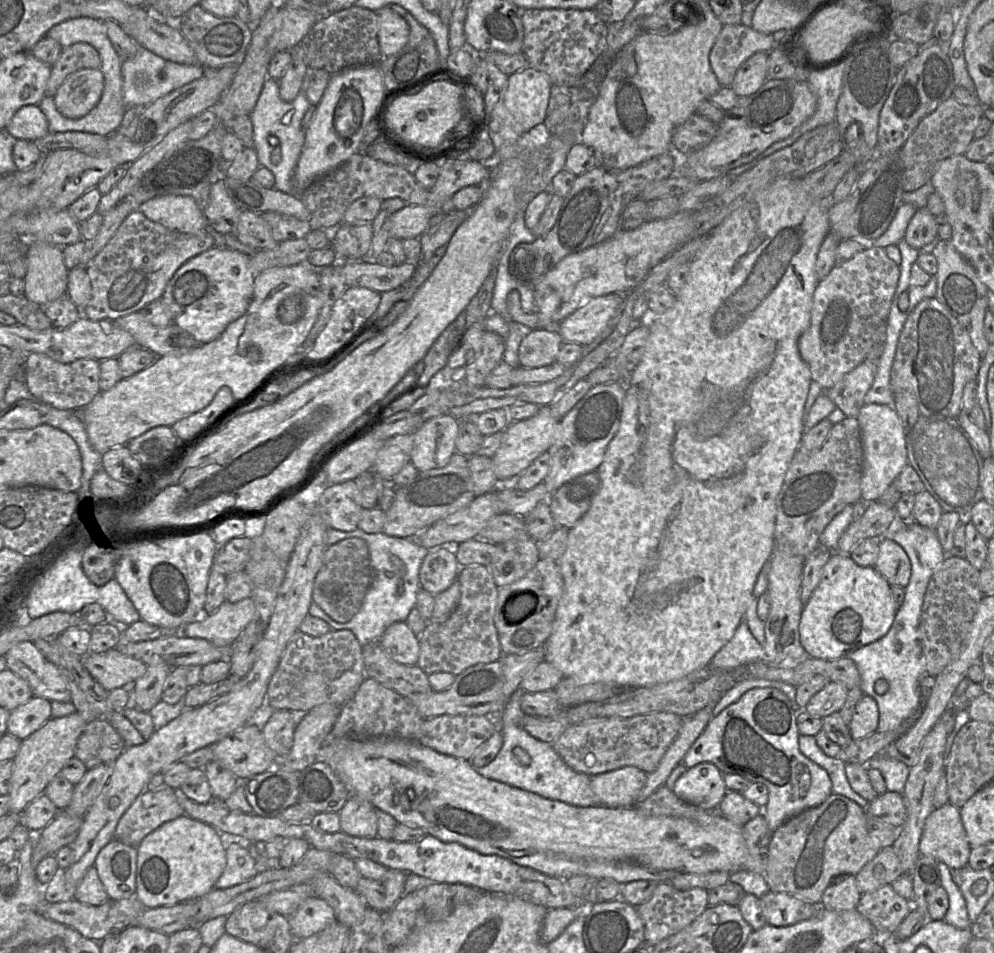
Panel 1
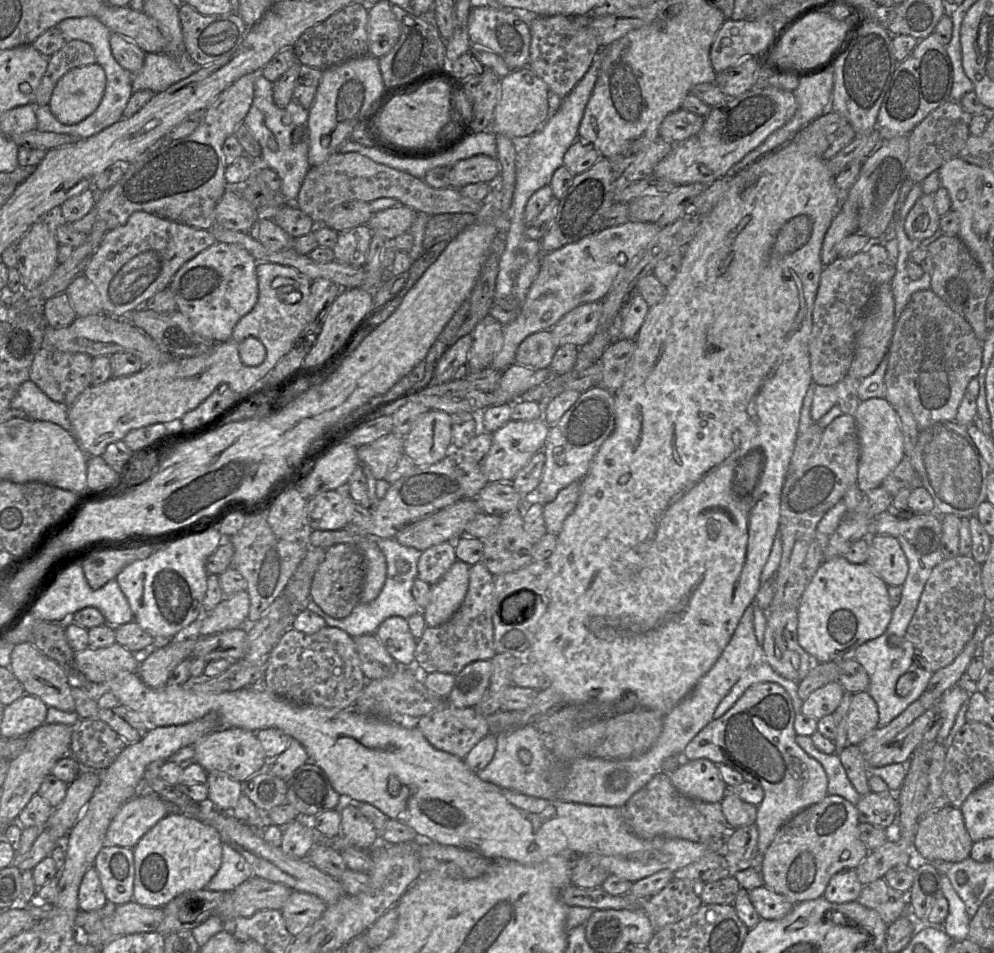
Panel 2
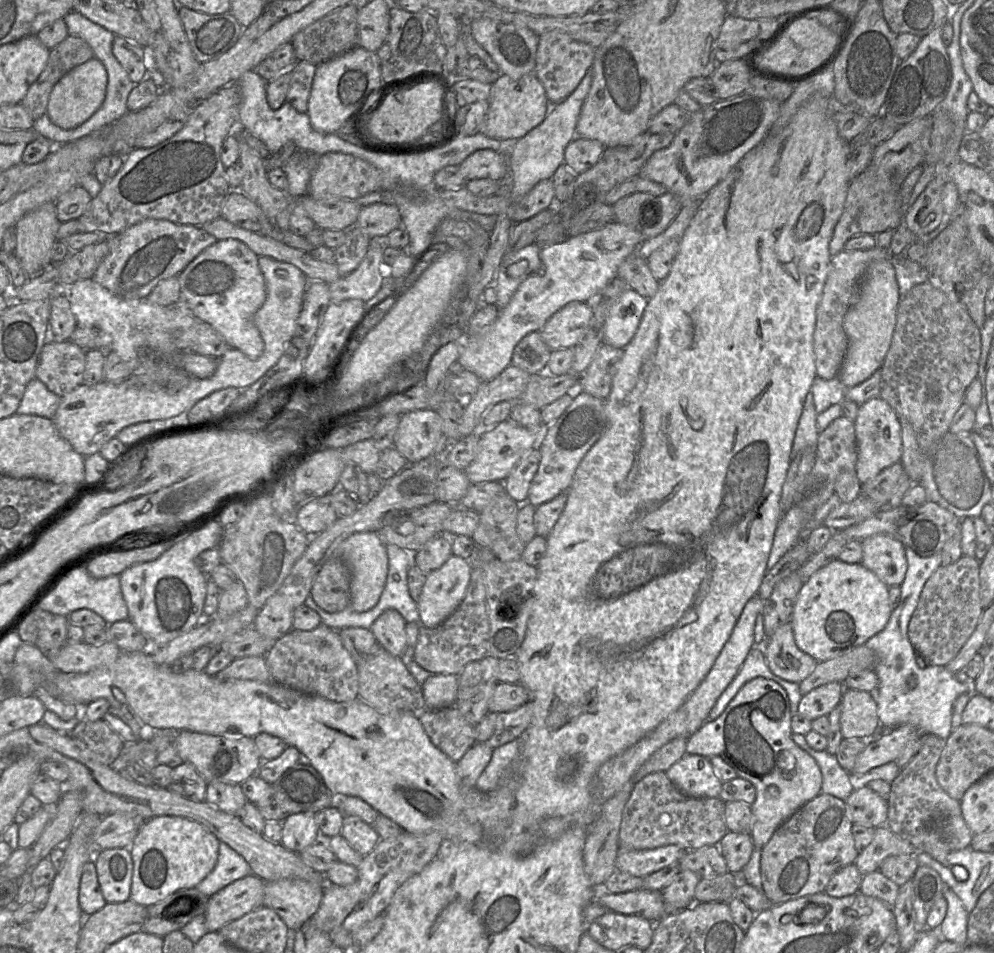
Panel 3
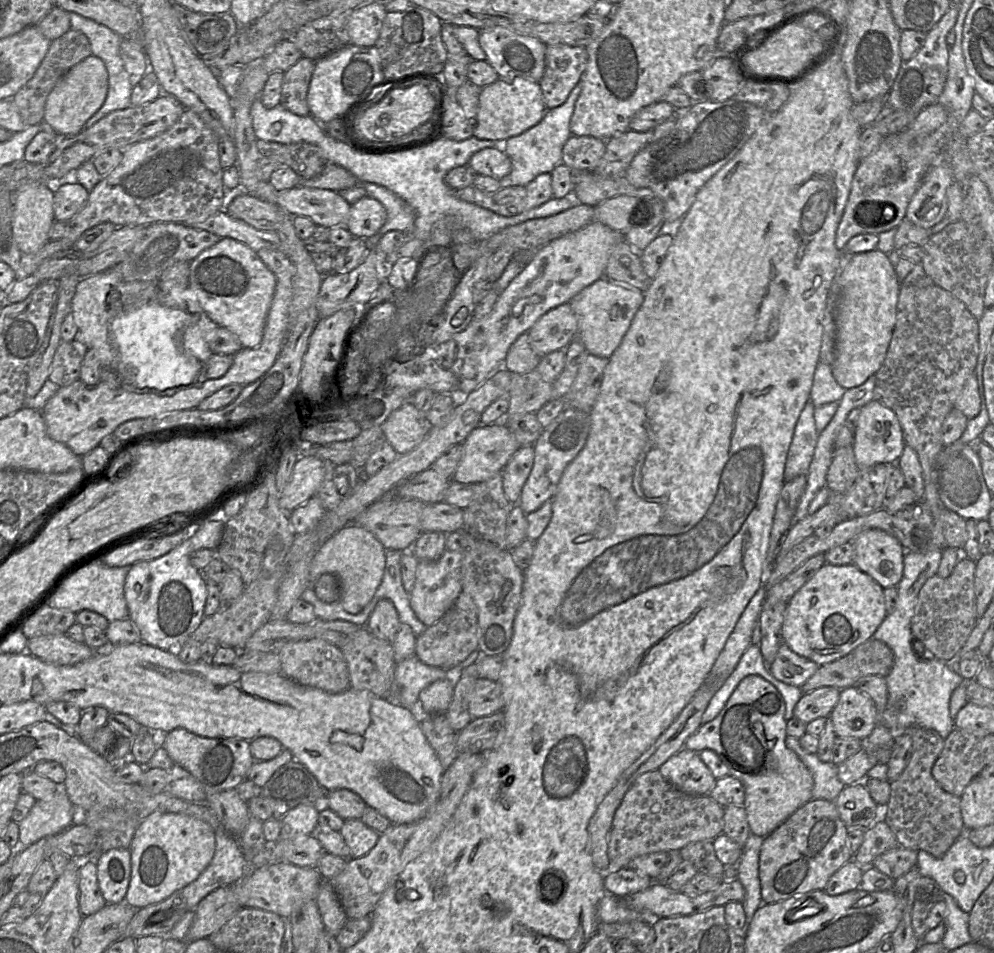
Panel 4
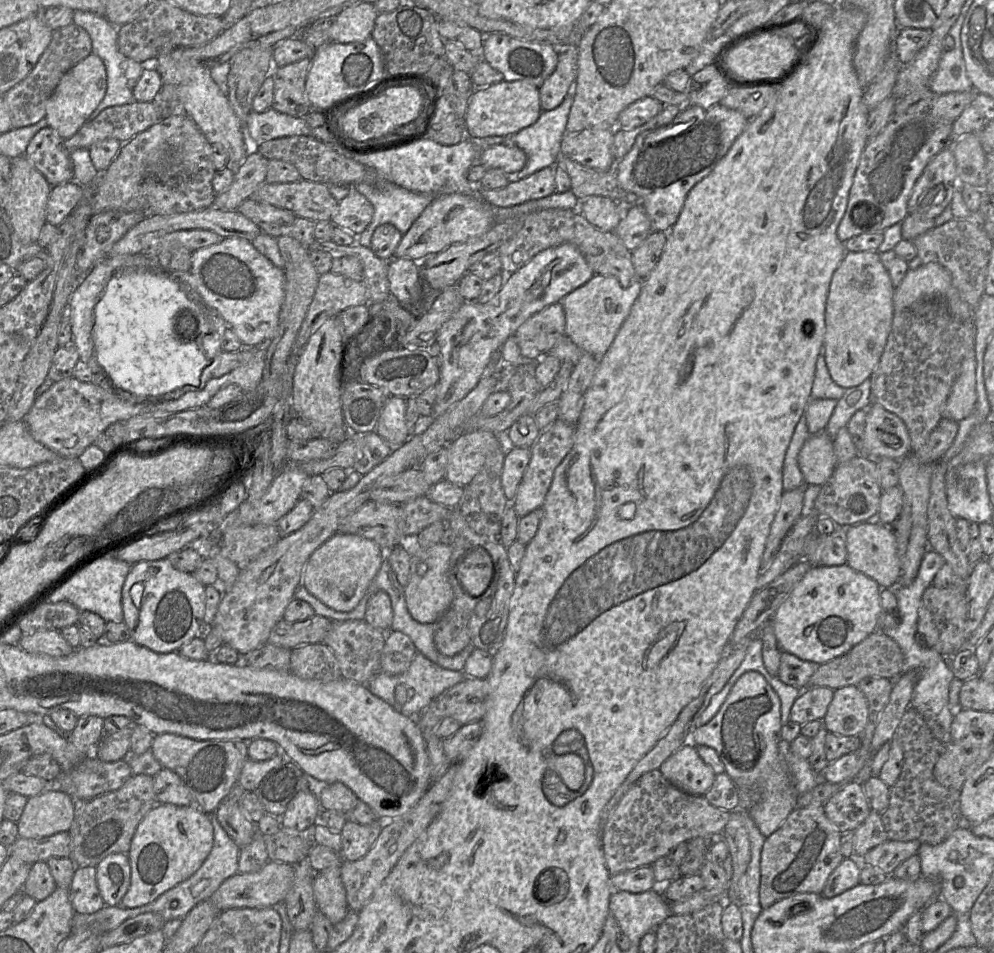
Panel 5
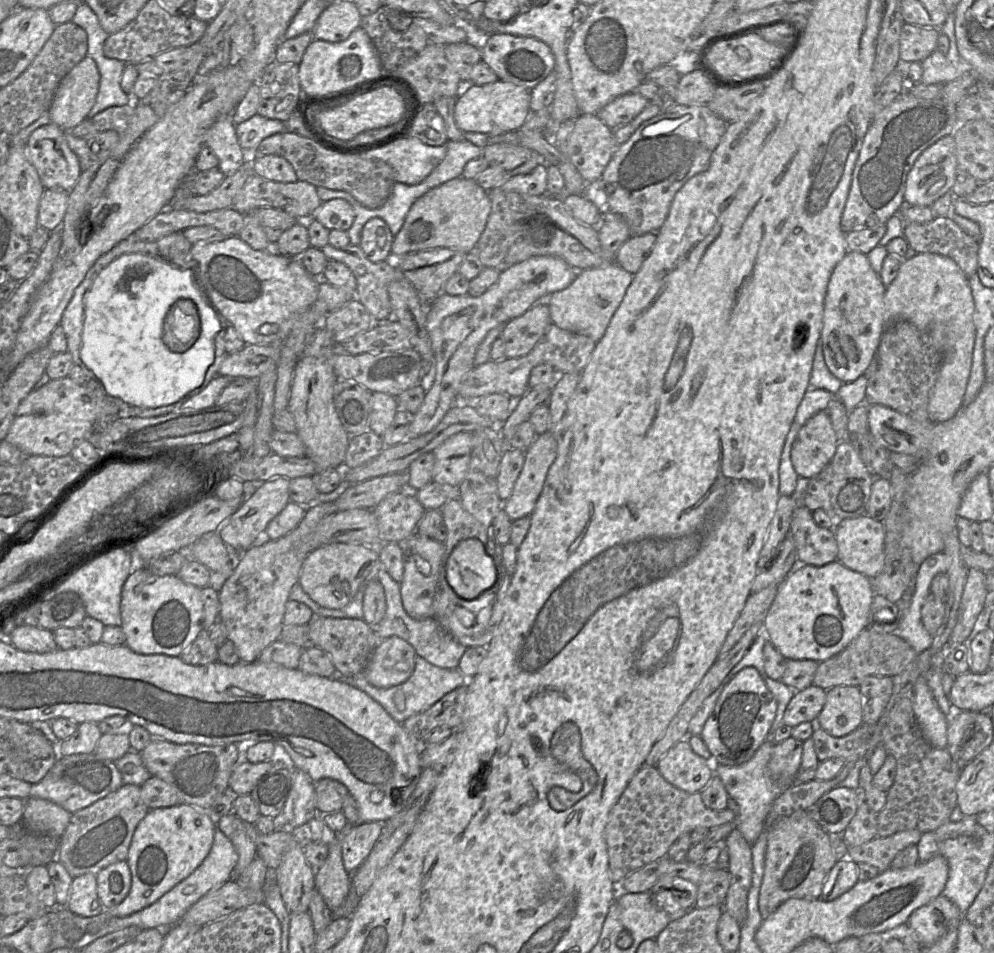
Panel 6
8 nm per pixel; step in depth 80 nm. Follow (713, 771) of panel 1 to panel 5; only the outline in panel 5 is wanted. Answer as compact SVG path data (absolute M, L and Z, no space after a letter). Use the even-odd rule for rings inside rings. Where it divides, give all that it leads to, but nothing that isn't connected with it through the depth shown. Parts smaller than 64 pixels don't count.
M690 742L669 756L659 771L671 784L690 795L705 795L715 780L713 770L703 762Z

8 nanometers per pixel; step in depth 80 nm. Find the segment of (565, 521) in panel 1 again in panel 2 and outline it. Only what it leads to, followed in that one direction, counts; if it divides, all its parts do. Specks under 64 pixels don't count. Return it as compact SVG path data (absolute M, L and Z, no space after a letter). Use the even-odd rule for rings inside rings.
M575 481L559 491L554 500L544 504L543 517L547 532L558 534L566 518L575 509L580 495L580 481Z

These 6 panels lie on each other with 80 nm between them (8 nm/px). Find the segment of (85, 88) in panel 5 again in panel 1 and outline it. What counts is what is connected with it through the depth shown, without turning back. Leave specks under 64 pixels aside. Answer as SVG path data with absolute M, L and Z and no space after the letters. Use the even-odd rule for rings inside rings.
M99 68L80 69L68 75L53 96L57 110L65 117L78 119L99 102L104 76Z

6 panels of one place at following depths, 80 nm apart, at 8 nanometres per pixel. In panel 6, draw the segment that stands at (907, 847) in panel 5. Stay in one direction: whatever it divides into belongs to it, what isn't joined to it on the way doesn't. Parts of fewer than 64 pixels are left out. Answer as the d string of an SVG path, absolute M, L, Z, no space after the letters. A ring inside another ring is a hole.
M907 830L889 837L875 839L860 846L849 846L847 858L857 864L866 863L883 872L891 867L895 856L911 845L917 845L921 838L918 830Z

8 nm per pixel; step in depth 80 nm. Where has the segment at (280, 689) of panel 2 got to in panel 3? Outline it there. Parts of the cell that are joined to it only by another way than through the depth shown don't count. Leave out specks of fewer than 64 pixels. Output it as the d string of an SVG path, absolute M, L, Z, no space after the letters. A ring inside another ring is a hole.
M325 625L311 631L292 629L277 640L265 657L271 680L276 683L334 702L359 699L356 661L343 646L337 630Z

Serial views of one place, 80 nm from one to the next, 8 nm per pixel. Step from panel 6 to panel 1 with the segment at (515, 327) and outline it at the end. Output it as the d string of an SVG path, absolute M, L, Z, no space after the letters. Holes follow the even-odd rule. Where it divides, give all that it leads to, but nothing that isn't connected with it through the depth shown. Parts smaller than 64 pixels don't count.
M613 293L587 300L580 308L563 319L558 332L564 342L582 346L591 344L619 312L623 294Z

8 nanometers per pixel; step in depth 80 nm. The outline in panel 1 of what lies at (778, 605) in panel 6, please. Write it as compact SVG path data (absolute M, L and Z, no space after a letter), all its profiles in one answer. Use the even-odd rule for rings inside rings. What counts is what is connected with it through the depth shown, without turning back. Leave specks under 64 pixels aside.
M833 552L823 566L820 580L804 604L800 642L810 657L833 660L883 637L891 627L896 604L890 584L872 566L860 566L848 553Z

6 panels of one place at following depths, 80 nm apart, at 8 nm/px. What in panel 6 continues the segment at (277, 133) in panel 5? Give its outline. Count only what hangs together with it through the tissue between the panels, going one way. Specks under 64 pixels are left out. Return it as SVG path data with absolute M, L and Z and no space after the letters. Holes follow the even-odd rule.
M259 114L236 124L235 130L243 150L255 150L263 139L276 133L286 132L283 121L266 118Z

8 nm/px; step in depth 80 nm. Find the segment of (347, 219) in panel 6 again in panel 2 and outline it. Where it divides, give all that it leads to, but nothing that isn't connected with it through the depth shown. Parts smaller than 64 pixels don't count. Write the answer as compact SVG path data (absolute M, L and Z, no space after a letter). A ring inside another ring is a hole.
M401 205L374 213L367 225L372 232L386 240L393 240L410 231L416 214L417 212L413 209Z

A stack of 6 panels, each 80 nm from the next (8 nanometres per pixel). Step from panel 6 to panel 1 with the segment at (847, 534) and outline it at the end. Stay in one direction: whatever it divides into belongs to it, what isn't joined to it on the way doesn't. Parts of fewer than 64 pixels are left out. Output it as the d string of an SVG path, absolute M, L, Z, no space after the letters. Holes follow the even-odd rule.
M887 537L879 539L874 567L890 585L907 586L911 575L910 560L905 550L895 541Z

